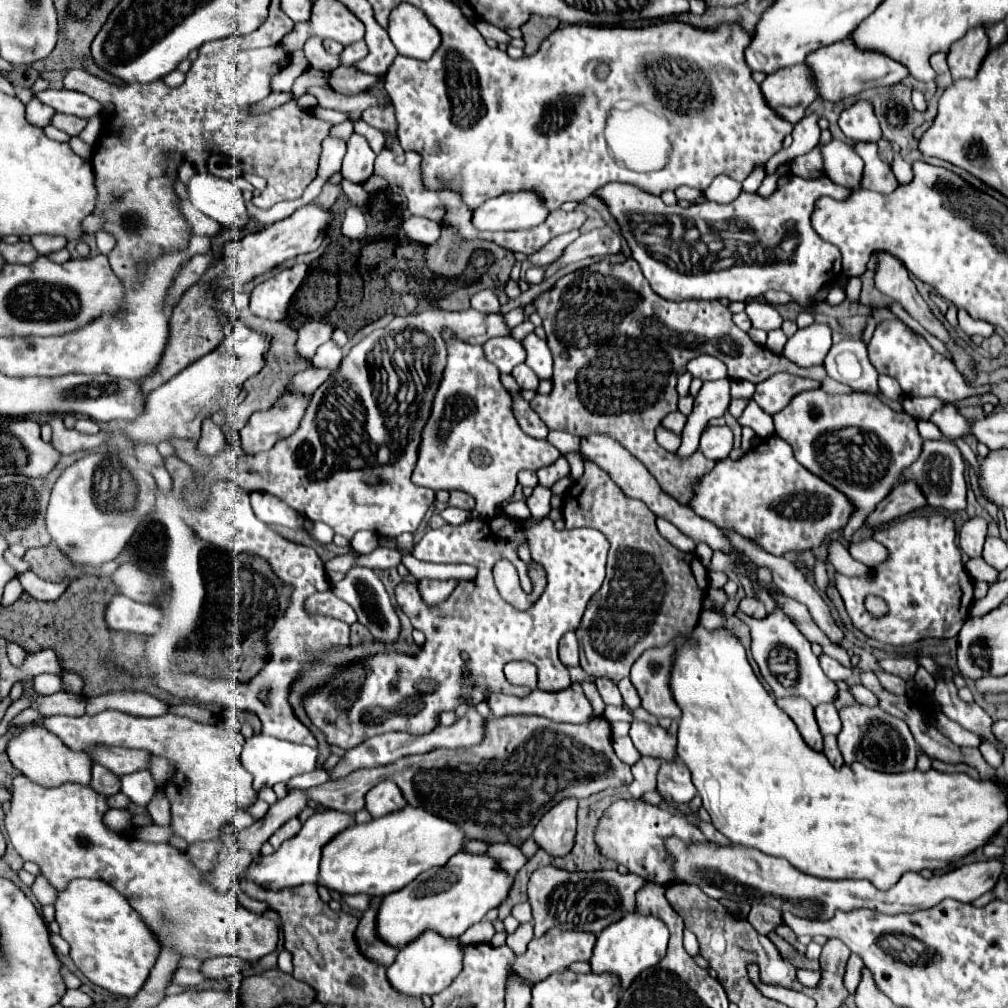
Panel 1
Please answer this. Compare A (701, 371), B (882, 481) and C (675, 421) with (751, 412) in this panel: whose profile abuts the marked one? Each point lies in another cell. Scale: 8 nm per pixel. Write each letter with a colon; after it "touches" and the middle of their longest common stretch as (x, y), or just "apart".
A: apart
B: touches (773, 424)
C: apart

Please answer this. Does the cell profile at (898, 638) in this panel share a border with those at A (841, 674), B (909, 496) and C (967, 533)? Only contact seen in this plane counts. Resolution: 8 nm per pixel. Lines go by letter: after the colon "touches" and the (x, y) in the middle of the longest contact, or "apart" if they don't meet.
A: apart
B: touches (891, 521)
C: touches (958, 545)

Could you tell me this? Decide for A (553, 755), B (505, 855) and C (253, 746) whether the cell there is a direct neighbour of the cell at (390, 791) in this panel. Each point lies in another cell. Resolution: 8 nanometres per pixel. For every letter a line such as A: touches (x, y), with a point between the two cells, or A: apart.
A: touches (385, 780)
B: apart
C: apart

